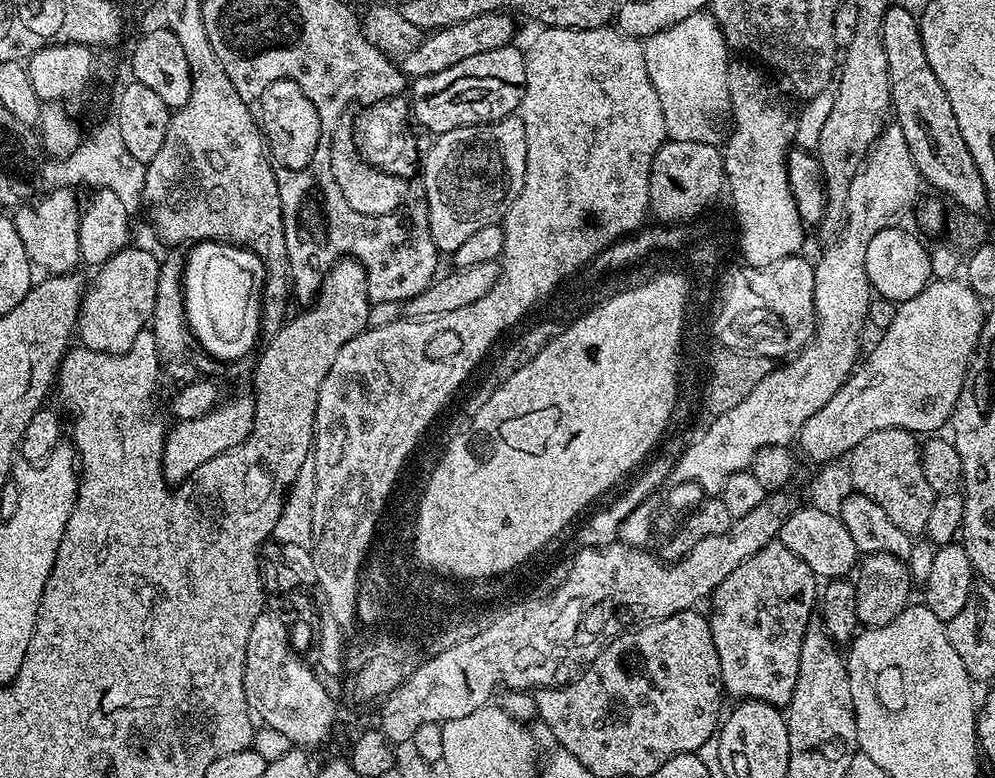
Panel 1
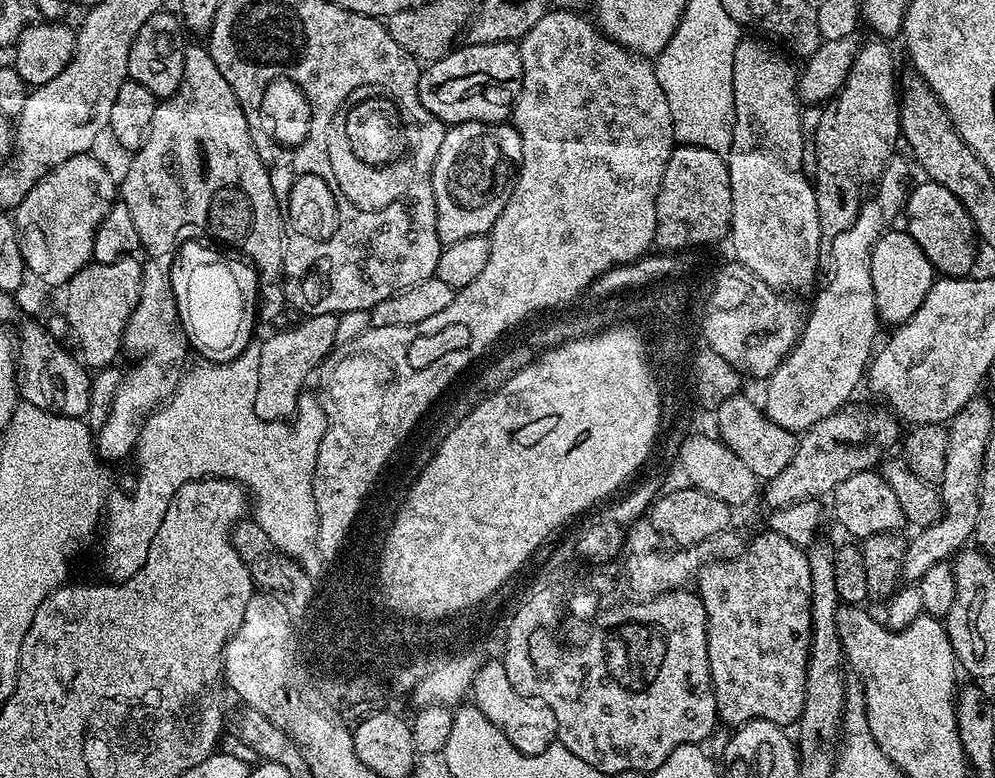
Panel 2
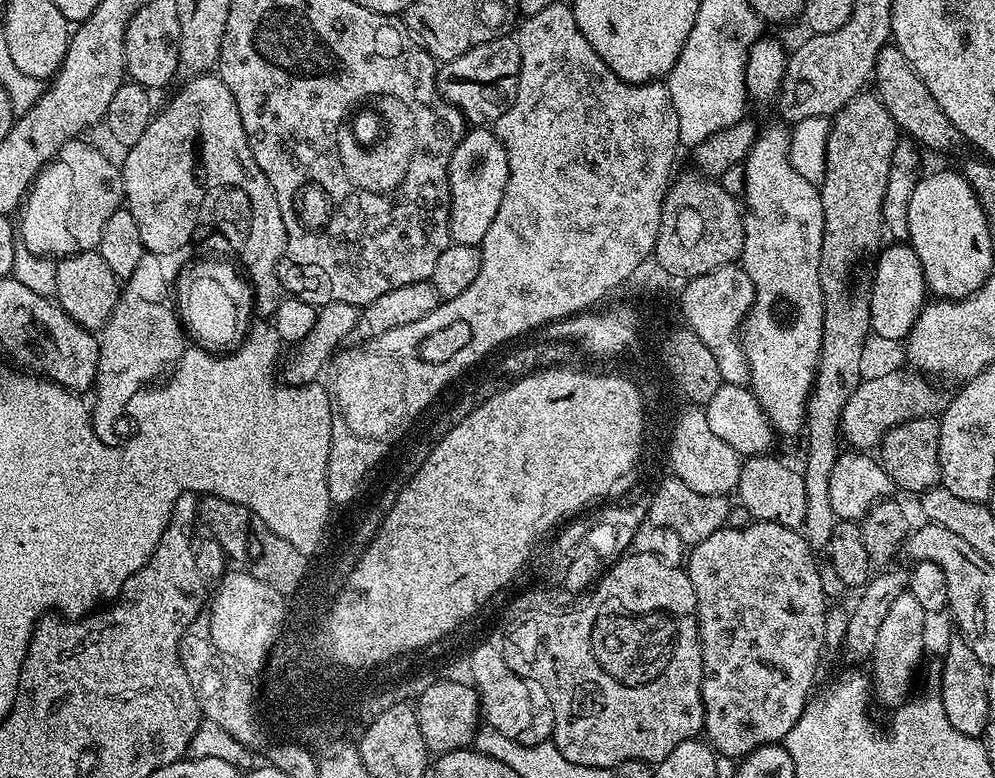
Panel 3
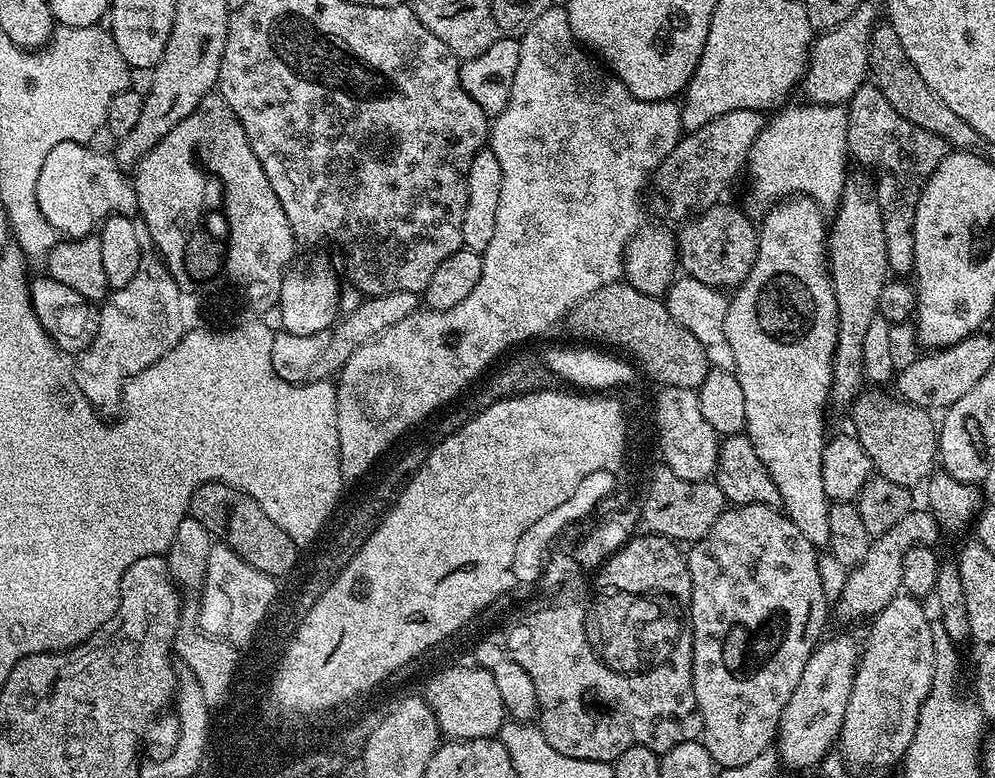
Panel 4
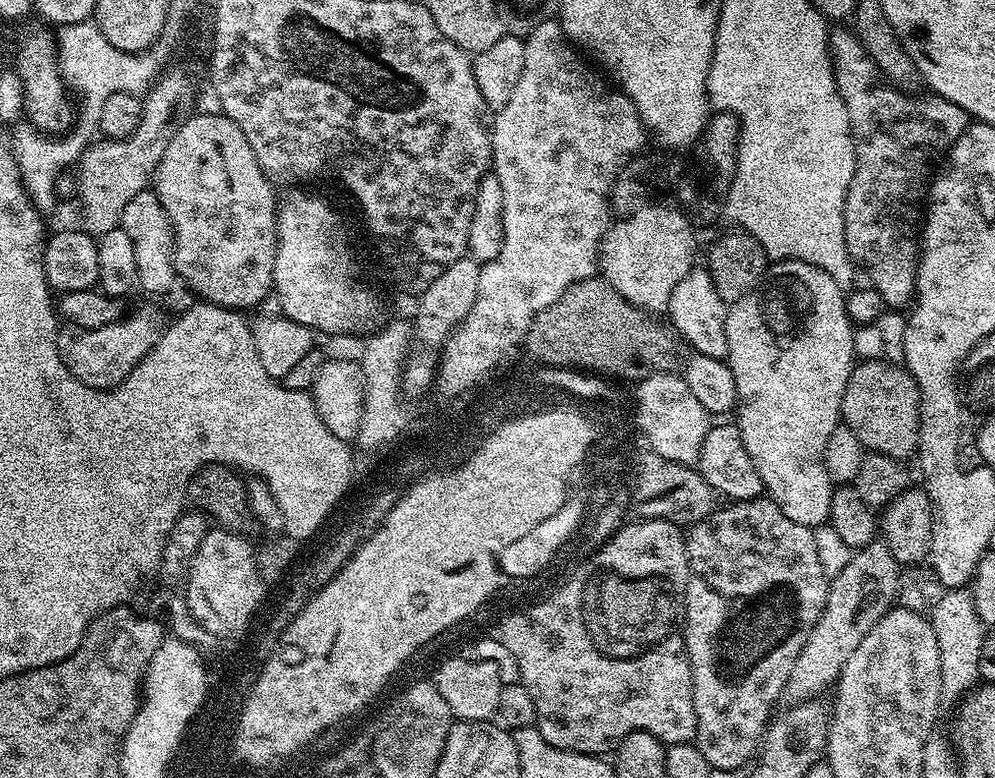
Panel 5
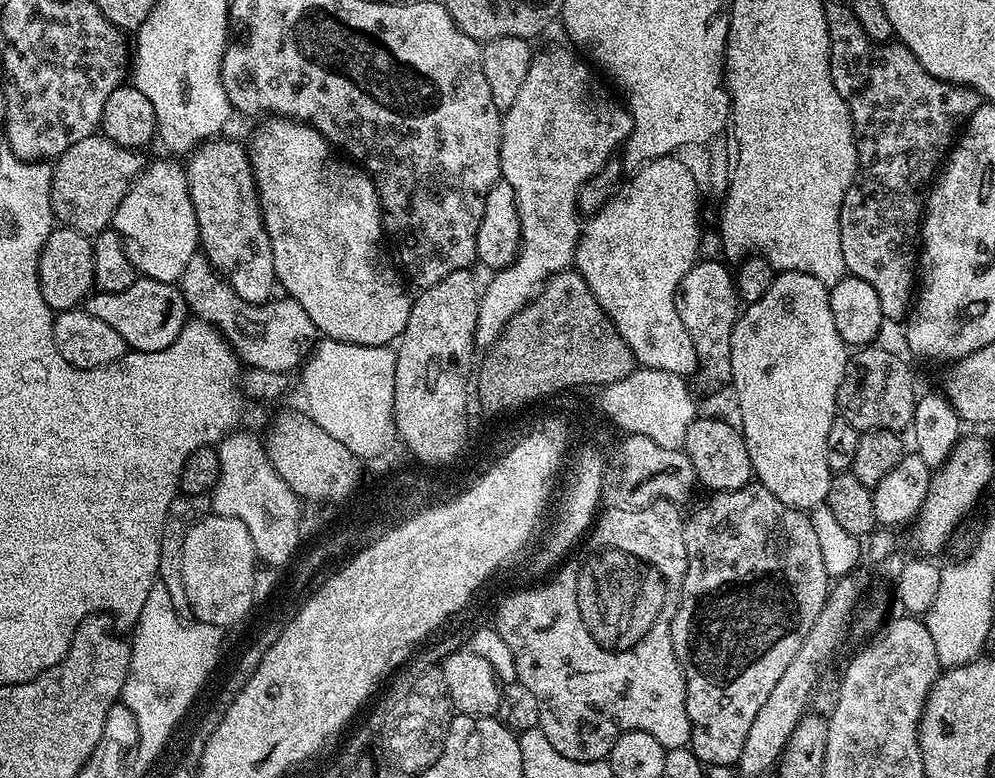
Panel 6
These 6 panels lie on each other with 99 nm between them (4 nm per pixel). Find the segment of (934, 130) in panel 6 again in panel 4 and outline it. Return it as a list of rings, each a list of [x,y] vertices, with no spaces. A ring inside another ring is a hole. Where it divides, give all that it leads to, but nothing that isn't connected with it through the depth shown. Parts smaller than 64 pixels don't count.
[[[866,82],[858,89],[846,105],[848,113],[848,154],[857,165],[874,171],[876,201],[882,214],[882,230],[886,230],[886,258],[889,273],[904,278],[914,266],[914,214],[918,206],[924,183],[934,174],[938,162],[947,156],[950,145],[938,134],[906,122],[882,98],[882,90]],[[865,164],[865,165],[864,165]],[[897,272],[897,274],[896,274]]]

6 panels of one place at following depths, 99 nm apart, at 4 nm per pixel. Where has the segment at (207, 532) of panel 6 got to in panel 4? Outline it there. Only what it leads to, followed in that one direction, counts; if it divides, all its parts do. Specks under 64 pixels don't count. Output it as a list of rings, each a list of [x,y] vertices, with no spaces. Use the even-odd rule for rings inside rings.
[[[223,542],[213,543],[206,562],[206,574],[198,589],[198,607],[204,613],[204,626],[230,640],[244,641],[262,622],[264,609],[272,597],[273,577],[254,570],[250,562],[238,558]]]

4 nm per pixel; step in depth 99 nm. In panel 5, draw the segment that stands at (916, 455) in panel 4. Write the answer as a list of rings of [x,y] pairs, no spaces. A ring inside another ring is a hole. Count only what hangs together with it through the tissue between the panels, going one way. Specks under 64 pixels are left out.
[[[861,359],[859,363],[853,367],[850,378],[846,382],[846,390],[842,394],[842,406],[840,407],[840,415],[843,423],[847,424],[850,430],[854,430],[854,434],[858,434],[858,442],[862,442],[862,446],[868,452],[877,452],[883,456],[889,456],[895,460],[901,462],[907,461],[907,456],[911,457],[916,450],[916,443],[918,442],[918,426],[920,425],[920,387],[916,385],[916,379],[908,373],[908,369],[899,365],[894,364],[888,359]]]

